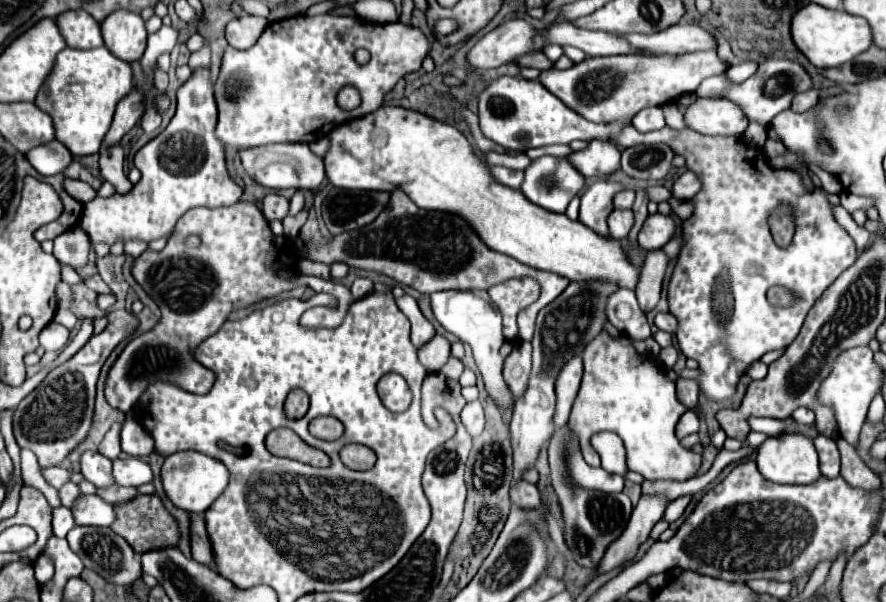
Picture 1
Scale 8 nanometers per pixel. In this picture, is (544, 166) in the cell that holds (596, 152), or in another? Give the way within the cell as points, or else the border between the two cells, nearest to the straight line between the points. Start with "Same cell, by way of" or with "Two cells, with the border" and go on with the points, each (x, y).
Two cells, with the border (568, 157), (569, 161), (571, 161), (571, 163), (574, 165), (574, 168), (577, 168), (586, 177), (586, 180), (588, 182)

